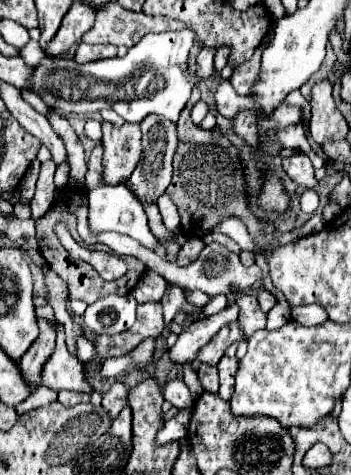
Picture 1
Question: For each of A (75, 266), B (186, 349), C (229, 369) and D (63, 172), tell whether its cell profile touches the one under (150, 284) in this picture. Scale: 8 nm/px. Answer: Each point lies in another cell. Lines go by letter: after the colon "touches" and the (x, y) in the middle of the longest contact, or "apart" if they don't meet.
A: touches (138, 279)
B: apart
C: apart
D: apart

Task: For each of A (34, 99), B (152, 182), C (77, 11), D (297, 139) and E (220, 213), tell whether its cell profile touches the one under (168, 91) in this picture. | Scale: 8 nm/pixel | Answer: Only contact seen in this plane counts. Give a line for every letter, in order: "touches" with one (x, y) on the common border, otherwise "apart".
A: touches (40, 97)
B: touches (160, 117)
C: touches (51, 55)
D: apart
E: touches (189, 98)

